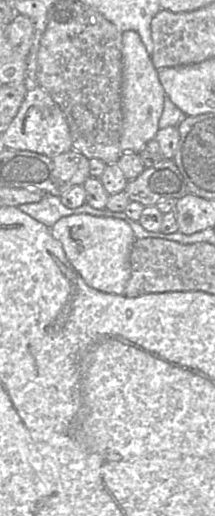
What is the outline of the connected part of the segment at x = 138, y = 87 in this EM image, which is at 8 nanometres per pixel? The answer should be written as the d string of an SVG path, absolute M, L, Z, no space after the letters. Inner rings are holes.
M128 30L122 36L122 112L123 130L120 139L122 153L140 153L145 145L155 139L163 111L165 92L158 77L158 70L146 51L139 34Z

